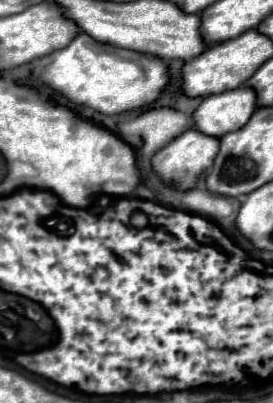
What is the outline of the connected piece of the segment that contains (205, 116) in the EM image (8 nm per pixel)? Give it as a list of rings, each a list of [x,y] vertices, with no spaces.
[[[236,88],[212,94],[192,112],[194,128],[206,136],[222,138],[236,128],[242,128],[256,110],[256,92],[252,88]]]

